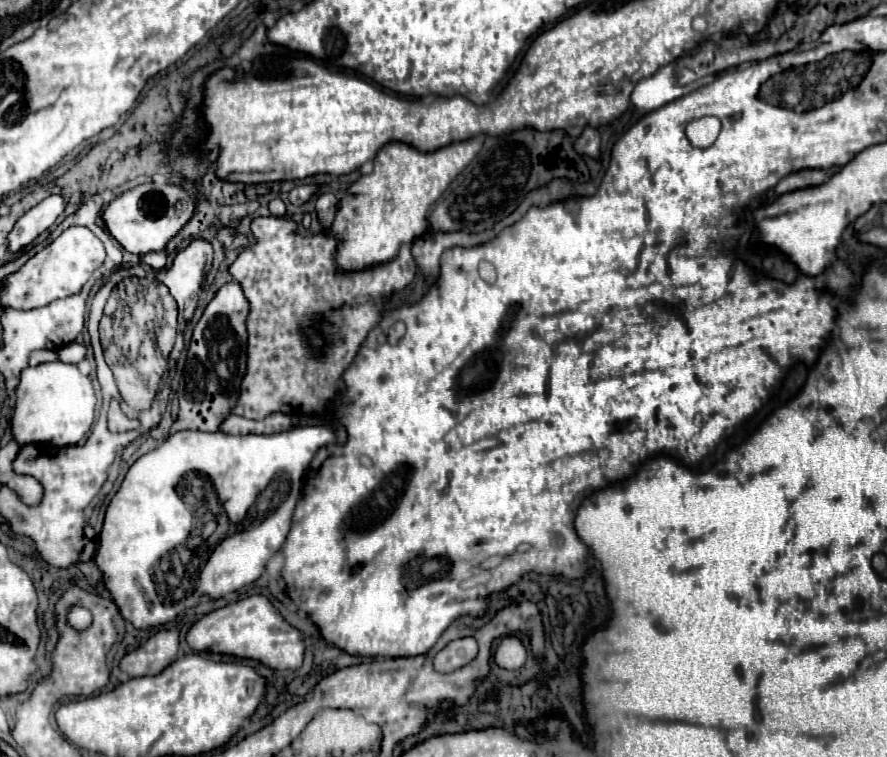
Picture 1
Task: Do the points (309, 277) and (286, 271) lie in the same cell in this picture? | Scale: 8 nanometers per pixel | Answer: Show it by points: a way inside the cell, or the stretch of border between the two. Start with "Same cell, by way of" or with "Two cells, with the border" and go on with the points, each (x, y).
Same cell, by way of (310, 270)

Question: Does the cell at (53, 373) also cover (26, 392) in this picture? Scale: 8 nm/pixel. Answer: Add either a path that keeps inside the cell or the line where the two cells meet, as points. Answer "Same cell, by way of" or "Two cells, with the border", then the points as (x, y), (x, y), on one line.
Same cell, by way of (39, 383)

